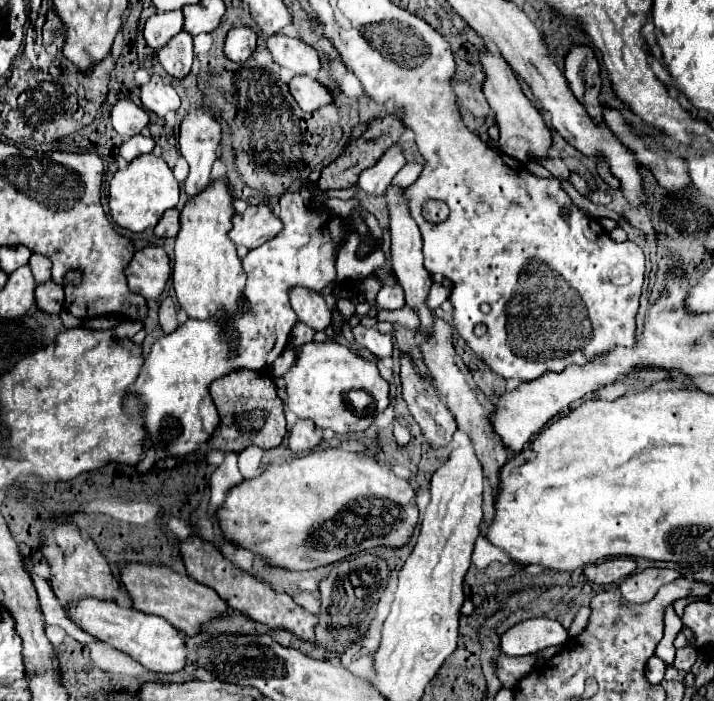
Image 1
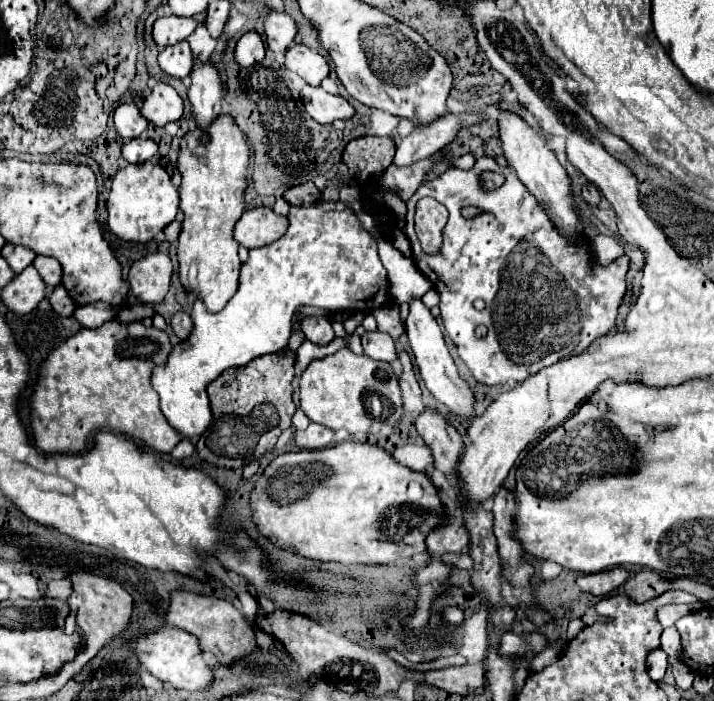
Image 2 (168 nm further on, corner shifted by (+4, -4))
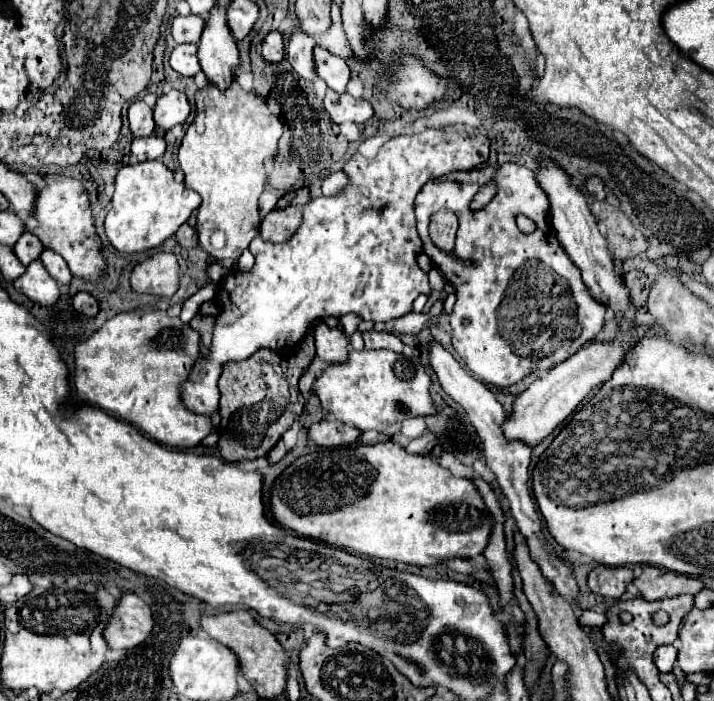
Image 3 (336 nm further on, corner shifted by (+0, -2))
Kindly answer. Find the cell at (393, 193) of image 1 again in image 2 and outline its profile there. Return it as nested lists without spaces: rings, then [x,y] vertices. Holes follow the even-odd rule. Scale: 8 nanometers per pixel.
[[[415,299],[411,301],[411,311],[409,311],[409,317],[407,317],[407,335],[409,335],[409,343],[411,343],[411,349],[413,349],[413,355],[415,355],[415,361],[419,365],[419,373],[421,373],[421,379],[425,381],[427,389],[433,393],[433,397],[437,401],[441,401],[443,405],[447,405],[453,413],[457,413],[465,423],[471,423],[477,413],[475,413],[475,393],[471,391],[469,383],[461,379],[451,355],[449,355],[449,349],[445,345],[445,339],[443,339],[443,333],[441,333],[441,327],[437,325],[437,321],[431,317],[429,309],[423,305],[423,301]]]

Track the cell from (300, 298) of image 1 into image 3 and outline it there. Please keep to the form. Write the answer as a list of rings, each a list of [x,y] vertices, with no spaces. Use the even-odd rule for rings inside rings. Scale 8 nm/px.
[[[317,323],[313,329],[317,355],[327,363],[337,363],[347,359],[347,339],[341,329],[329,327],[325,323]]]

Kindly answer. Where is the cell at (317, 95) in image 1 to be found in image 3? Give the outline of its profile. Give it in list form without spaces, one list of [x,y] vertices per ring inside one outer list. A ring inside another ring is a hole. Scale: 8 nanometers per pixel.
[[[327,89],[323,97],[323,105],[333,123],[343,123],[343,121],[365,123],[369,117],[373,117],[371,105],[365,99],[351,97],[349,93],[337,93]]]

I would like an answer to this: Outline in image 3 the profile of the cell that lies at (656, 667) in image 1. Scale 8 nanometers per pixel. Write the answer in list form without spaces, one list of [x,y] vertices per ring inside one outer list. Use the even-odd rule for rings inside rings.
[[[661,645],[655,649],[655,665],[659,673],[669,673],[677,661],[677,649],[673,645]]]

